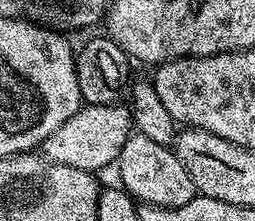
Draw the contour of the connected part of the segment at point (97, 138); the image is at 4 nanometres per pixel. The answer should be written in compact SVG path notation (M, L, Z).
M127 104L84 105L66 123L60 124L57 131L47 136L40 151L48 161L96 173L119 158L122 147L133 132L132 111Z

